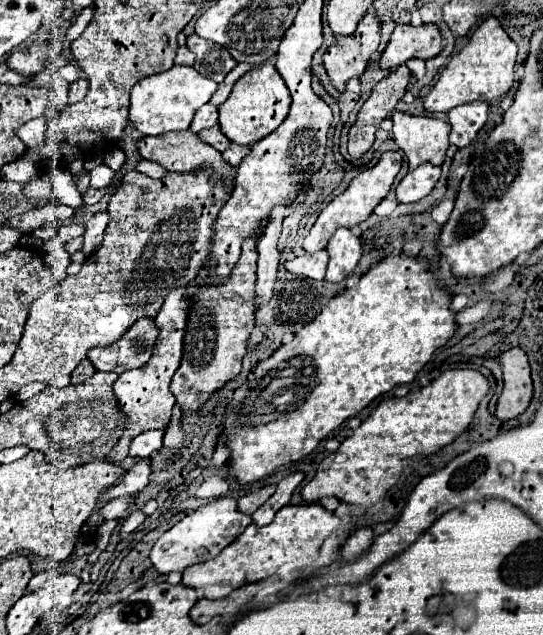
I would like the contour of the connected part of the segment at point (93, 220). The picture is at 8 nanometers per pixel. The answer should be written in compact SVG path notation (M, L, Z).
M96 213L88 219L84 233L84 247L82 247L86 255L92 255L102 245L102 235L106 225L108 225L108 213Z

